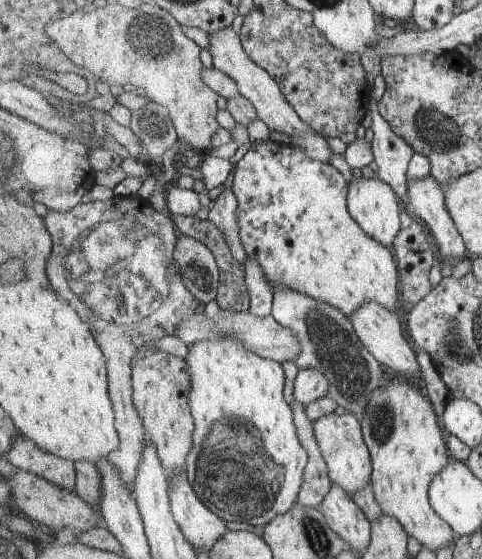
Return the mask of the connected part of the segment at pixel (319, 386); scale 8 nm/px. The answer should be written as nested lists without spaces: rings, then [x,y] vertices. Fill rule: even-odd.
[[[316,368],[299,370],[294,381],[294,399],[305,406],[329,395],[330,380]]]

